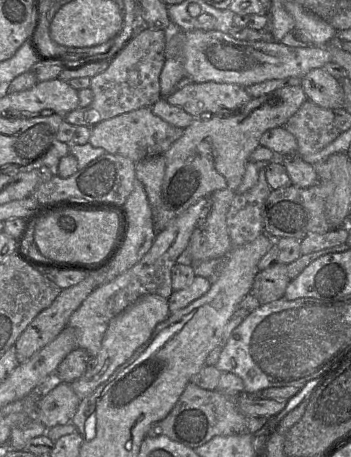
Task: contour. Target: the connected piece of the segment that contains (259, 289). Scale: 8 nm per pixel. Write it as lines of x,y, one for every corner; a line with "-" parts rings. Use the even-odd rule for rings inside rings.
276,262
265,270
258,271
251,289
251,294
261,305
282,299
291,281
287,265

